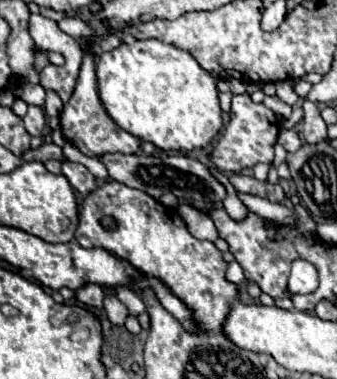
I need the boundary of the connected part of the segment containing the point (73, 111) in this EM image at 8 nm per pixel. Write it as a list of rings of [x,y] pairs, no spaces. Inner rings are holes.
[[[91,47],[83,51],[83,63],[77,77],[77,87],[67,107],[61,111],[61,129],[69,143],[73,143],[83,155],[101,157],[103,153],[135,153],[139,149],[139,139],[127,131],[123,131],[109,115],[103,111],[103,103],[99,103],[99,91],[95,91],[95,53]]]

